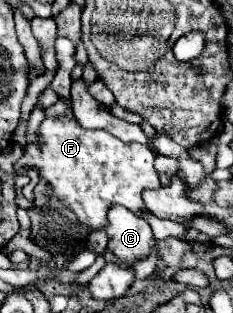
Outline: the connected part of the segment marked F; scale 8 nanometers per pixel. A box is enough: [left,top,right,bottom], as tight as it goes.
[19,116,161,230]

